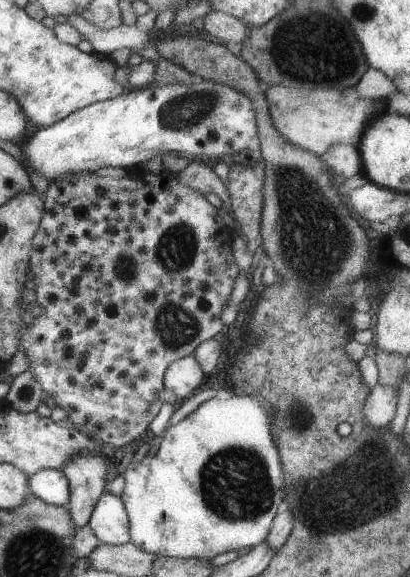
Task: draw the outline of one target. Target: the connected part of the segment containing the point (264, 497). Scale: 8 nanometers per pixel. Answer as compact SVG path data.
M233 393L201 403L193 413L189 413L177 425L167 427L164 431L163 441L159 445L157 455L153 457L147 455L138 463L137 461L133 461L124 473L126 487L122 495L122 501L130 520L130 543L133 543L138 549L153 556L166 556L178 559L196 558L207 561L220 554L231 551L238 552L239 549L254 547L262 543L269 536L275 517L284 507L283 463L280 459L276 435L274 434L274 420L277 413L271 401L264 396L237 395Z

